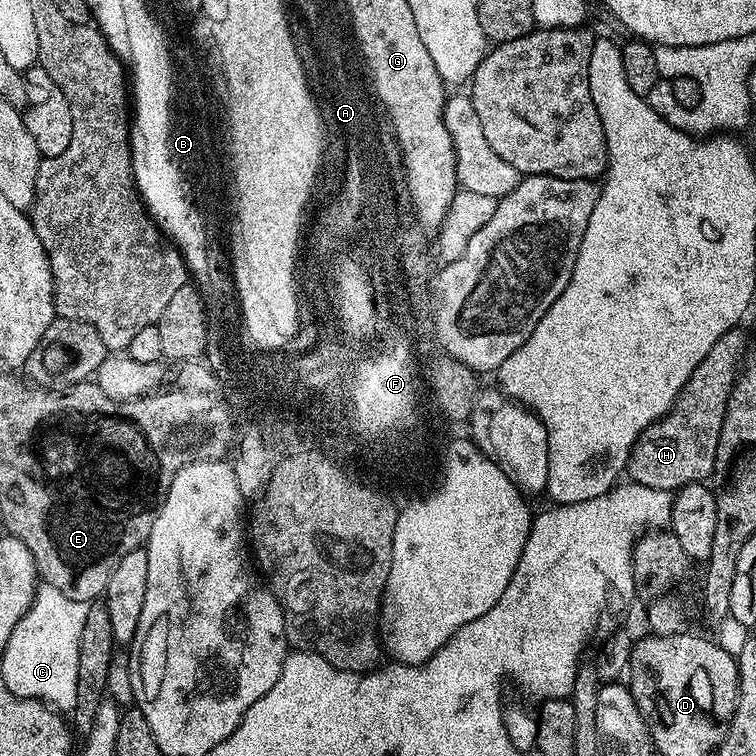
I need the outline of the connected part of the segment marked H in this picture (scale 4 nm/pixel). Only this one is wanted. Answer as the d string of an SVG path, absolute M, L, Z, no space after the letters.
M734 327L710 346L710 354L696 367L672 409L636 439L626 469L629 481L675 493L687 484L707 481L715 473L718 434L722 434L726 404L730 402L736 374L745 355L744 347L748 344L740 331L739 327Z

